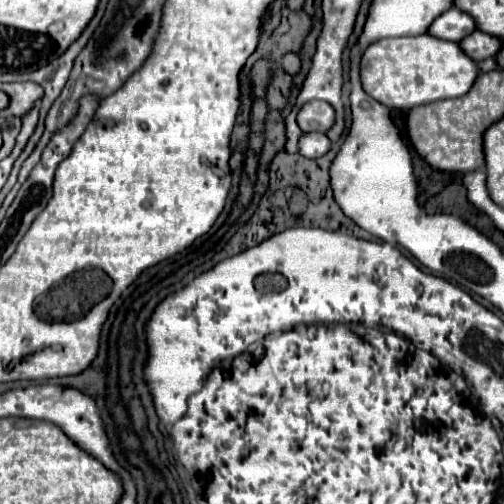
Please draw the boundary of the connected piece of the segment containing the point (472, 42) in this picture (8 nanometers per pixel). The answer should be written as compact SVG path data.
M480 31L464 37L458 45L472 61L482 61L488 57L494 57L500 51L500 39L492 39L490 35L484 35Z

